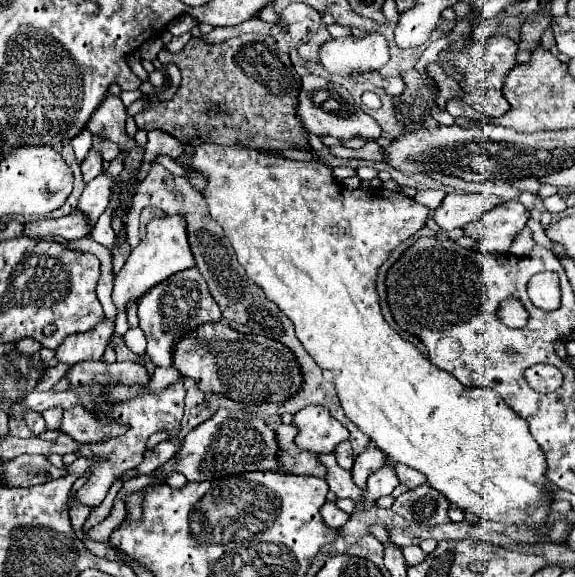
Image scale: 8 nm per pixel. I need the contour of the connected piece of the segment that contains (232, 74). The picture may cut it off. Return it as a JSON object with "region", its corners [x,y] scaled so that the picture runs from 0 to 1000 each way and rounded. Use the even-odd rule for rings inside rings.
{"region":[[[431,57],[376,78],[334,64],[313,92],[282,85],[275,102],[303,109],[317,127],[317,140],[292,179],[264,182],[233,203],[240,224],[278,224],[337,255],[348,248],[428,251],[431,258],[504,258],[525,251],[539,262],[532,227],[515,210],[522,130],[504,95],[480,81],[477,64]],[[372,182],[383,189],[383,199],[362,199]]]}

